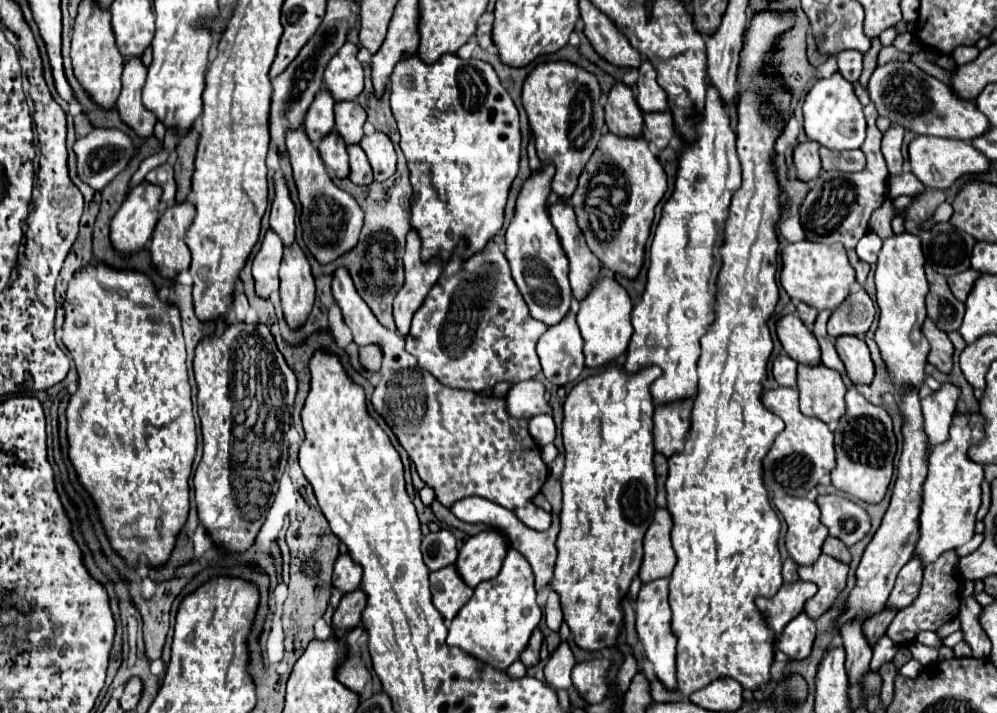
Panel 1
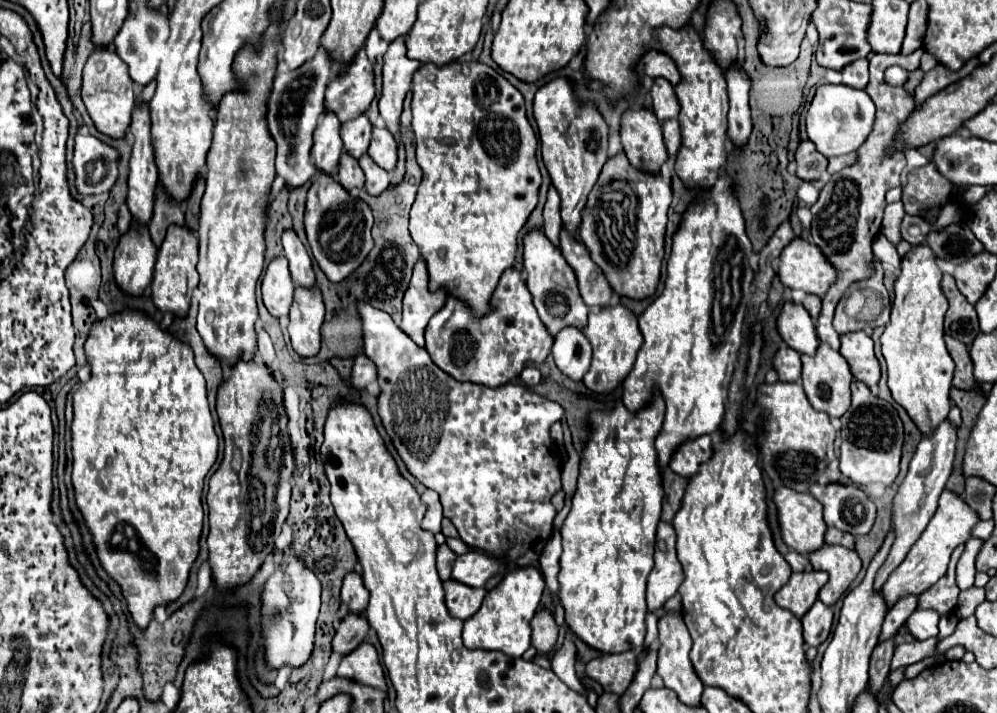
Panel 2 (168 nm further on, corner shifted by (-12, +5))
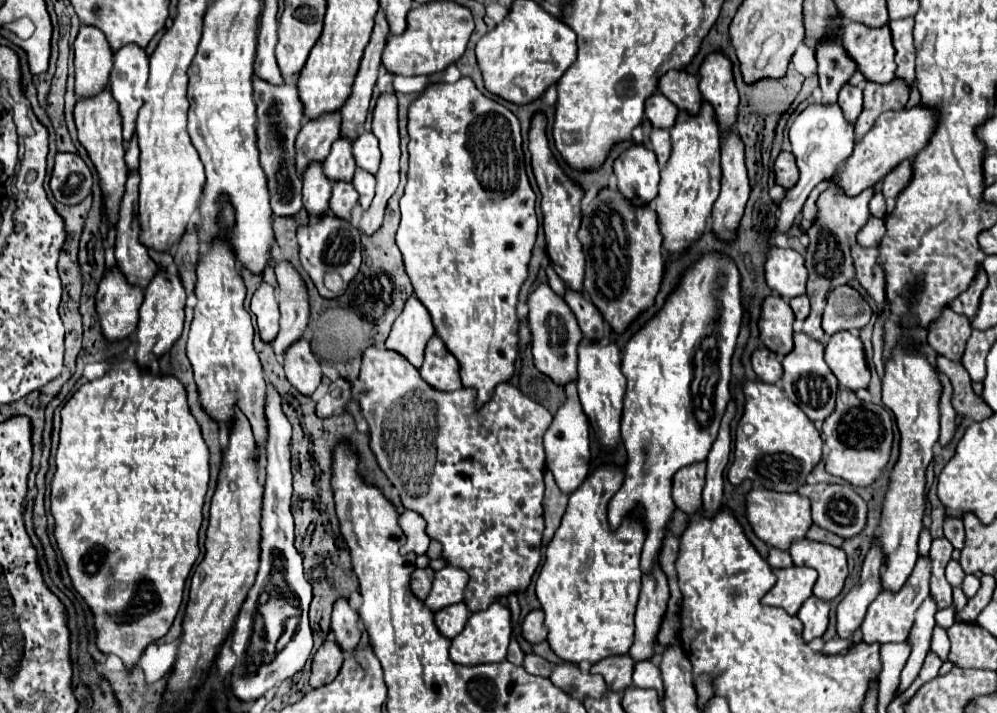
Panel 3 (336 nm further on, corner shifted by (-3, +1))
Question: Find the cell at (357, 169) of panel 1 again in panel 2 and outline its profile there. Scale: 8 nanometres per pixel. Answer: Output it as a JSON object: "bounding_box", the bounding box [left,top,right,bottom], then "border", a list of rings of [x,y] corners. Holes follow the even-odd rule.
{"bounding_box":[358,153,390,195],"border":[[[364,153],[358,159],[358,163],[360,163],[360,167],[362,167],[364,175],[366,175],[366,185],[364,187],[366,187],[366,191],[370,195],[376,195],[376,193],[384,191],[390,185],[390,175],[382,167],[378,167],[368,153]]]}

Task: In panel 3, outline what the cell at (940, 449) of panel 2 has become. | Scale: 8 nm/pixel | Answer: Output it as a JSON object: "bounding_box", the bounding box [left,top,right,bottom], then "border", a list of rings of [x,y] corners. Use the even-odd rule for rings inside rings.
{"bounding_box":[837,547,883,639],"border":[[[871,547],[865,557],[857,585],[837,605],[837,635],[841,639],[851,637],[861,627],[867,607],[881,591],[881,585],[879,585],[879,567],[881,565],[883,565],[883,555],[881,555],[879,547]]]}

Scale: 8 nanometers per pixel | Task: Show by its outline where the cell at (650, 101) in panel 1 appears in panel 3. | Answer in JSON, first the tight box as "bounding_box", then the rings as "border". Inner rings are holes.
{"bounding_box":[645,93,679,129],"border":[[[655,93],[647,99],[645,105],[645,117],[657,127],[657,129],[671,129],[677,121],[679,109],[661,93]]]}

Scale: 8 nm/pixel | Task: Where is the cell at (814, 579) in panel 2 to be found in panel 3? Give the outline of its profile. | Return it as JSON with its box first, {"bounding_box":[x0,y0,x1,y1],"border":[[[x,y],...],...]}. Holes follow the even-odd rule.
{"bounding_box":[763,567,817,615],"border":[[[785,567],[773,569],[777,575],[777,585],[763,597],[765,605],[781,607],[789,615],[797,615],[801,605],[813,595],[813,585],[817,573],[811,567]]]}

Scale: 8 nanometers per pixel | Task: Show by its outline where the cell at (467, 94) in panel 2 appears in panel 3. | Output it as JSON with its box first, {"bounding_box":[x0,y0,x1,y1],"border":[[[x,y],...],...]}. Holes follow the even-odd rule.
{"bounding_box":[397,77,537,407],"border":[[[461,77],[453,85],[429,85],[417,101],[409,107],[409,171],[407,171],[407,185],[405,185],[405,195],[401,197],[401,223],[397,229],[397,247],[403,255],[405,271],[411,279],[411,285],[415,289],[417,299],[425,305],[429,311],[435,333],[441,337],[441,341],[447,345],[449,353],[459,361],[459,373],[461,373],[461,383],[463,387],[471,387],[477,391],[475,397],[475,407],[485,405],[493,389],[499,383],[507,383],[515,375],[515,361],[519,357],[519,317],[517,317],[517,299],[521,285],[529,277],[529,259],[531,259],[531,249],[535,245],[537,237],[537,215],[535,215],[535,193],[529,185],[527,173],[525,173],[525,159],[523,159],[523,149],[521,149],[521,129],[517,117],[503,105],[487,99],[469,77]]]}

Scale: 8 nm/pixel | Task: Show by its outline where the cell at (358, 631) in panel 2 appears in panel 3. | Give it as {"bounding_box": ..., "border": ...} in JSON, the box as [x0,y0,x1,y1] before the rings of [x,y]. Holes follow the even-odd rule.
{"bounding_box":[309,641,343,689],"border":[[[325,641],[319,647],[319,651],[313,655],[313,673],[309,679],[311,689],[331,683],[337,677],[341,665],[343,665],[343,653],[341,653],[339,645]]]}

